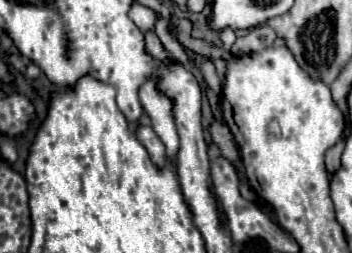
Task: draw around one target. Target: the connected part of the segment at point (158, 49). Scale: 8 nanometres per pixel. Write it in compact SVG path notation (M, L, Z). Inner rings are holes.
M145 32L145 44L147 44L147 52L155 58L155 62L161 62L161 60L171 58L171 54L163 48L163 44L161 44L161 40L157 38L155 32Z

